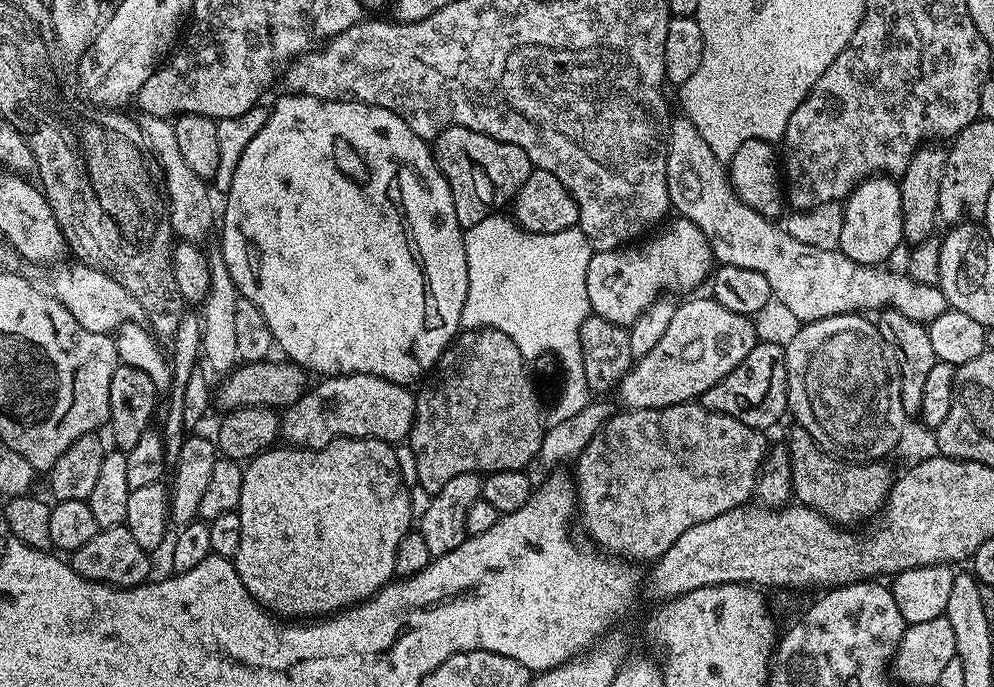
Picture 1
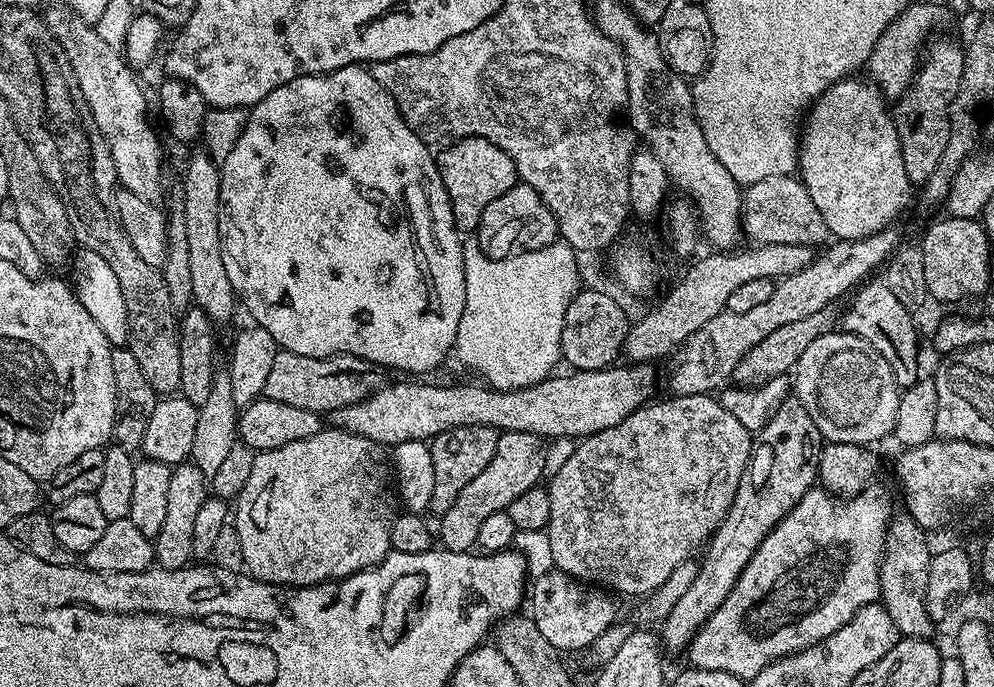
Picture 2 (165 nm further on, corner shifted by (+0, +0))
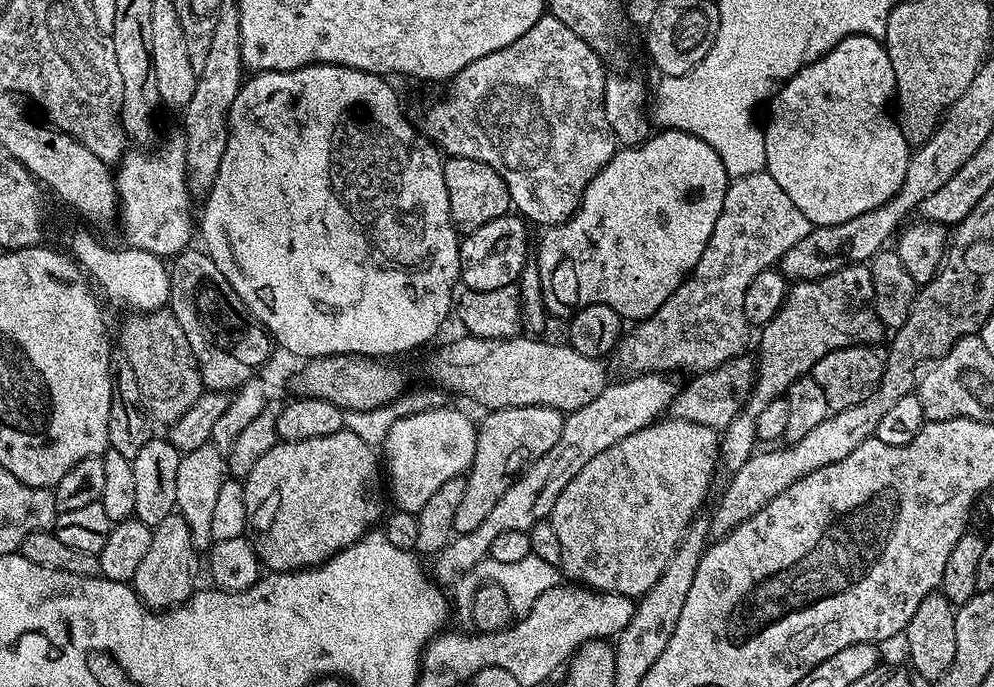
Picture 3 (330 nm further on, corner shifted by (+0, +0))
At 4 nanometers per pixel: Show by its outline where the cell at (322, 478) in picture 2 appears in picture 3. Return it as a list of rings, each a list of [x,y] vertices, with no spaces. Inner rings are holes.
[[[347,430],[338,434],[326,434],[326,438],[306,438],[302,442],[290,442],[289,440],[278,442],[273,448],[266,450],[266,454],[262,454],[262,458],[258,458],[258,462],[254,462],[254,470],[250,470],[250,474],[243,477],[242,483],[256,555],[260,557],[261,565],[273,572],[298,572],[302,568],[314,568],[318,564],[323,564],[337,552],[349,548],[355,540],[361,540],[367,532],[373,531],[381,523],[386,512],[386,507],[384,508],[386,488],[382,483],[382,464],[378,459],[377,449],[371,444],[362,442],[362,438],[358,438],[358,434]]]

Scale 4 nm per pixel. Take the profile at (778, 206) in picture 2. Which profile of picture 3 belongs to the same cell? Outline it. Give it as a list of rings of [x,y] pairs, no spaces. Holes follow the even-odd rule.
[[[765,170],[758,174],[735,177],[726,190],[726,202],[722,202],[722,214],[718,214],[718,222],[714,222],[714,234],[710,234],[710,242],[706,250],[702,250],[702,258],[698,258],[698,266],[694,266],[691,276],[687,276],[670,298],[658,306],[653,316],[639,321],[633,332],[625,331],[618,344],[618,353],[624,359],[624,368],[628,374],[673,374],[679,368],[693,368],[699,374],[722,366],[728,359],[741,355],[748,344],[750,325],[746,318],[746,286],[758,274],[767,268],[779,265],[782,254],[802,242],[814,225],[808,221],[806,214],[790,202],[790,198],[782,191],[782,186],[770,178]]]

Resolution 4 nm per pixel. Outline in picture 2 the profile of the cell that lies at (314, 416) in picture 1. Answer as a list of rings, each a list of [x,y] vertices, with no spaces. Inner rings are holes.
[[[629,363],[628,368],[618,368],[619,366],[611,366],[602,369],[590,369],[588,371],[573,371],[572,376],[560,376],[561,374],[553,375],[551,378],[544,380],[541,384],[535,384],[530,388],[519,388],[513,392],[499,392],[498,389],[491,386],[483,386],[479,388],[476,384],[448,384],[443,388],[440,384],[392,384],[380,387],[377,392],[367,396],[362,402],[357,404],[351,404],[345,408],[340,408],[334,413],[331,413],[330,420],[335,427],[341,430],[347,430],[352,432],[355,436],[361,436],[362,438],[370,438],[376,444],[381,446],[395,446],[402,442],[410,442],[411,440],[423,440],[425,442],[431,441],[433,436],[442,434],[446,430],[451,428],[461,428],[462,426],[490,426],[497,429],[500,432],[529,432],[535,436],[541,438],[570,438],[566,436],[576,436],[575,438],[583,438],[585,436],[592,436],[595,432],[601,432],[606,430],[610,426],[618,426],[618,422],[622,422],[626,417],[631,414],[635,408],[639,408],[649,403],[650,397],[648,396],[652,392],[652,383],[656,380],[656,372],[651,363],[646,364],[633,364]]]

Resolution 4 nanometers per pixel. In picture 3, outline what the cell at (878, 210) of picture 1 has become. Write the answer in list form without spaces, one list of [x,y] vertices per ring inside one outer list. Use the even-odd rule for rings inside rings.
[[[848,36],[838,46],[834,46],[825,56],[818,58],[813,64],[808,64],[798,74],[794,74],[784,82],[780,91],[772,97],[768,108],[768,124],[763,125],[764,141],[766,142],[766,171],[782,191],[806,214],[806,218],[814,226],[821,224],[837,224],[838,222],[850,222],[850,218],[858,218],[858,214],[866,214],[866,210],[874,210],[874,206],[882,206],[902,186],[902,178],[906,178],[906,166],[910,155],[910,145],[906,138],[902,138],[902,130],[890,111],[890,101],[896,91],[896,79],[894,78],[894,66],[890,66],[888,50],[875,36]]]

